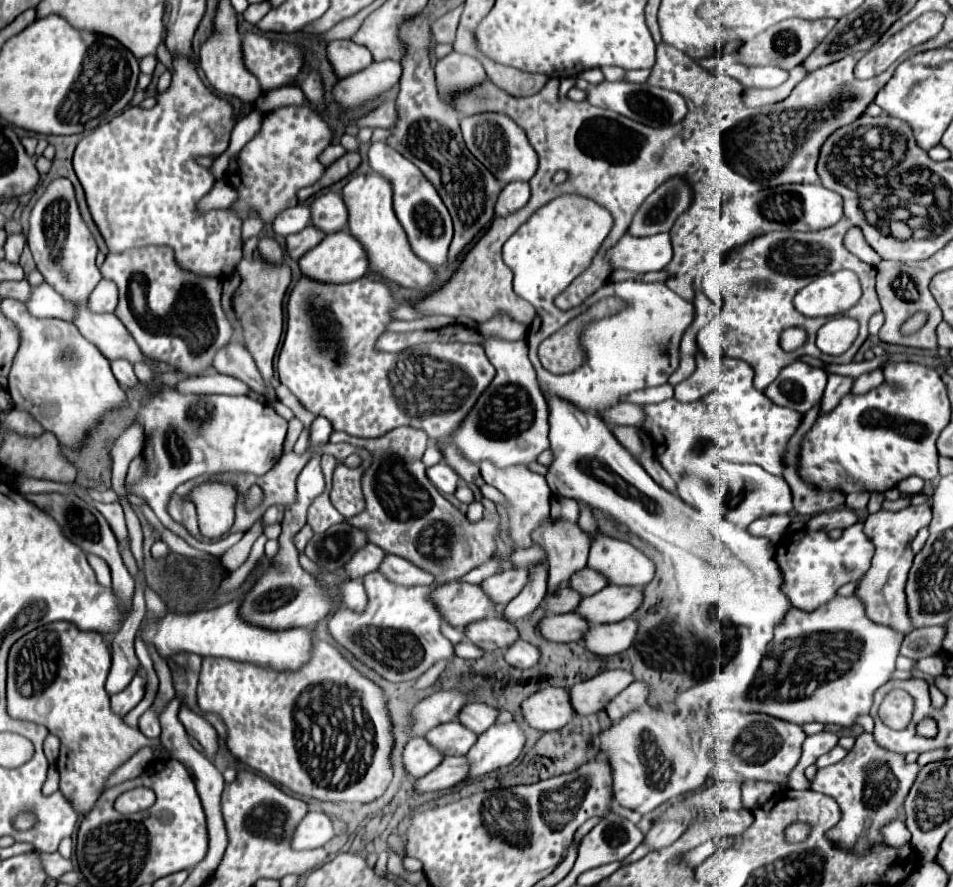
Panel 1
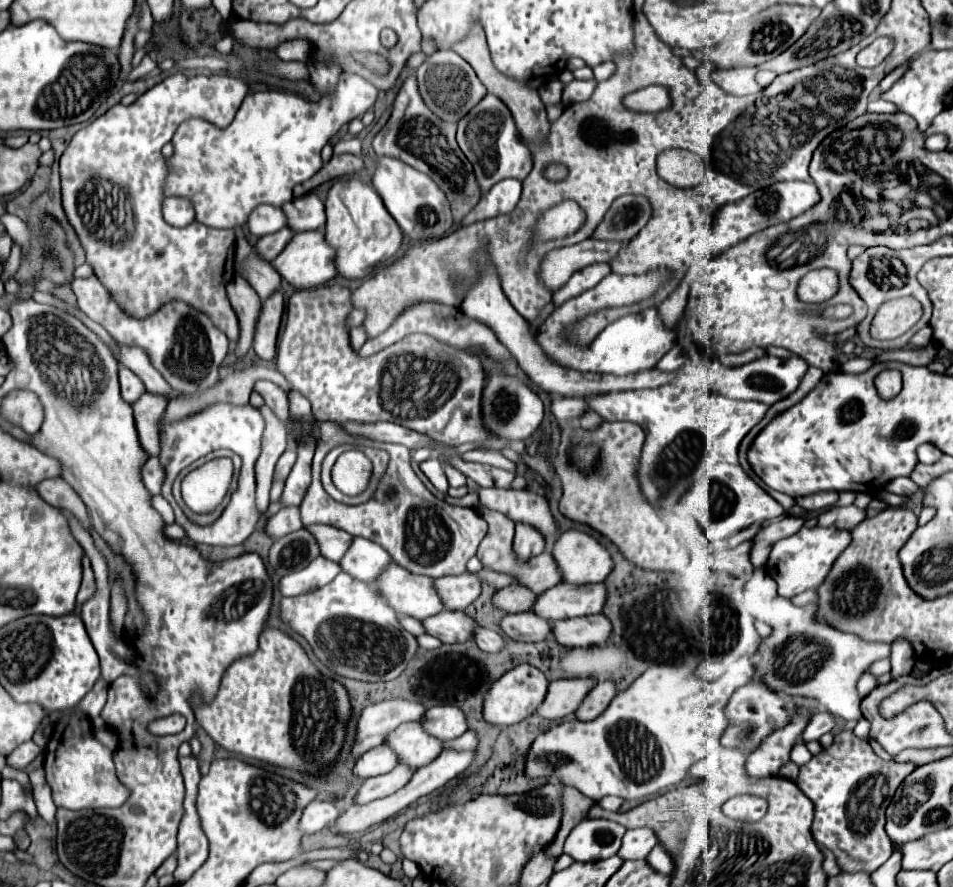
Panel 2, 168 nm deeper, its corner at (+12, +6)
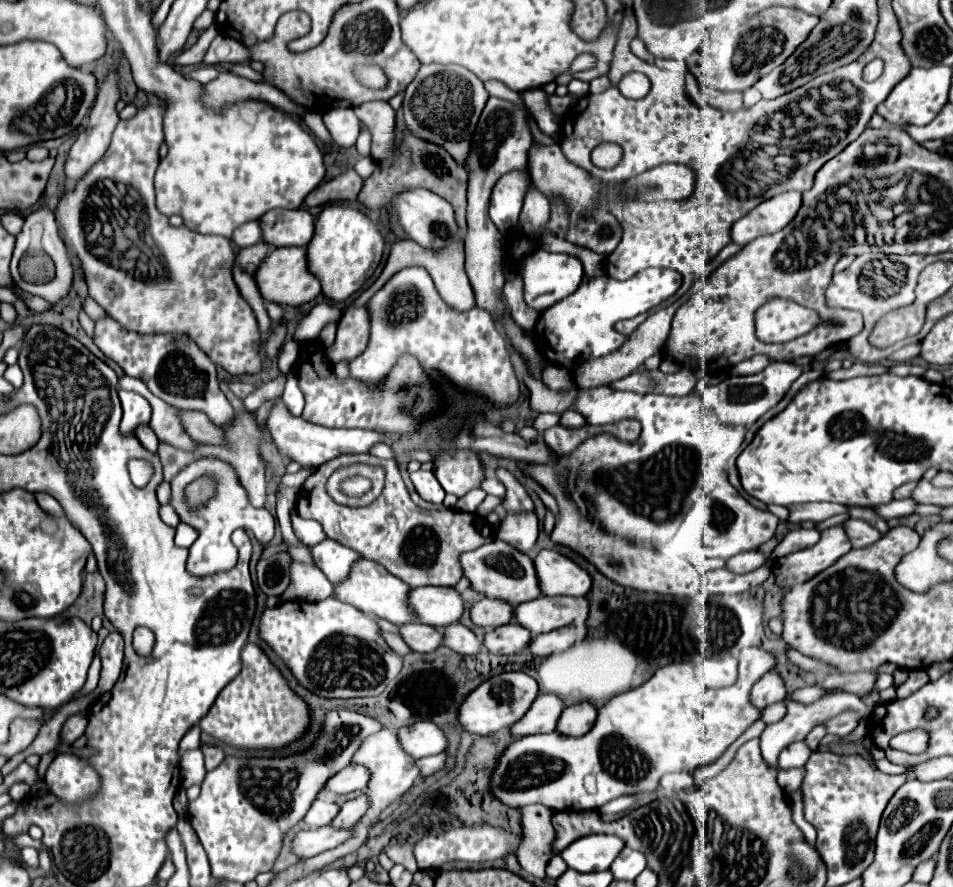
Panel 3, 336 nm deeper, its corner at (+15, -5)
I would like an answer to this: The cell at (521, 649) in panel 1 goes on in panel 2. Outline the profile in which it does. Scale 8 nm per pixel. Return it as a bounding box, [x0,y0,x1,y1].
[473,627,503,653]

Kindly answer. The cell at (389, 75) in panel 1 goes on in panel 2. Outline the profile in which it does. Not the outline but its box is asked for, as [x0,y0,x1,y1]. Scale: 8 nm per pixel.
[163,73,377,229]

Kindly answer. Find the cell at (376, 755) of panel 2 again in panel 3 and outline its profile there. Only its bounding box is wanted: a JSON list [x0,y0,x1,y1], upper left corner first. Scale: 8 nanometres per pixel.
[324,764,368,794]

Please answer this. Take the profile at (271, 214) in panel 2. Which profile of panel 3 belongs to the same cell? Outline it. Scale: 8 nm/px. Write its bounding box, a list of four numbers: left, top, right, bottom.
[232,220,262,248]

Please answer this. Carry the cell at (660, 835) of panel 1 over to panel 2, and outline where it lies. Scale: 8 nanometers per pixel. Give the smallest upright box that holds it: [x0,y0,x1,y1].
[619,829,657,861]

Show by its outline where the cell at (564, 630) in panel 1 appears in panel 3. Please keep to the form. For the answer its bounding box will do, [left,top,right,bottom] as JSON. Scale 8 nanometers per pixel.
[484,624,532,654]

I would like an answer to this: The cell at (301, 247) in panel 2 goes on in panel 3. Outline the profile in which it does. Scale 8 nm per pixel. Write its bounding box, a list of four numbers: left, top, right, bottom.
[254,248,322,306]

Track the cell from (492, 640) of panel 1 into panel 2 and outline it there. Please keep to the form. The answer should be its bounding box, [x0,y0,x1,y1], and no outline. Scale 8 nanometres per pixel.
[421,611,477,643]

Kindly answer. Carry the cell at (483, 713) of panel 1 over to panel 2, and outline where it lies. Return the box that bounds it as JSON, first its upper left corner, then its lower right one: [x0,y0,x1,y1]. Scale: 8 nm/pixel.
[421,705,467,741]

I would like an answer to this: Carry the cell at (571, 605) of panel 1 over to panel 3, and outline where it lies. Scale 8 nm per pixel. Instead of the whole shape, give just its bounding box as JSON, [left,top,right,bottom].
[470,598,514,628]

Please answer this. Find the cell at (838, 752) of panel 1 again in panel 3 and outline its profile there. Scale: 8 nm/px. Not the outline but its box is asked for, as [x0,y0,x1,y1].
[806,726,826,750]

